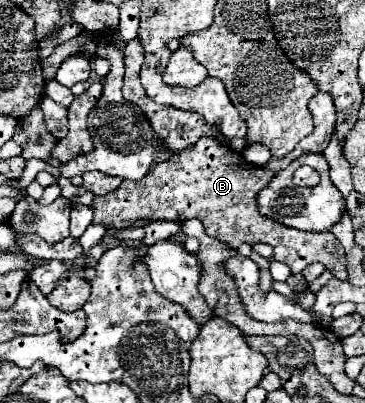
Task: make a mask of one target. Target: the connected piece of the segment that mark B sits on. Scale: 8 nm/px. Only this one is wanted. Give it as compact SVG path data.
M202 136L194 146L182 150L180 154L172 154L164 162L158 162L144 180L124 180L112 194L96 196L92 202L94 224L102 224L110 230L122 230L134 226L136 222L146 224L156 220L172 220L182 224L198 218L208 236L224 242L230 248L238 248L244 242L250 246L258 242L270 244L274 248L274 260L284 262L292 274L302 272L312 262L320 262L332 270L336 278L346 280L344 248L332 232L300 232L258 212L256 196L270 184L272 178L272 170L252 166L240 152L222 144L216 136Z

